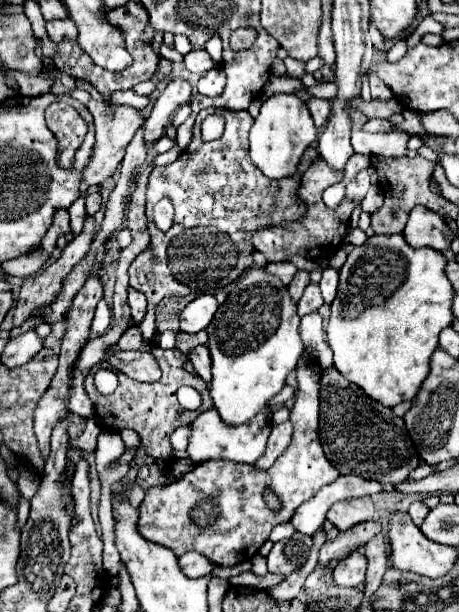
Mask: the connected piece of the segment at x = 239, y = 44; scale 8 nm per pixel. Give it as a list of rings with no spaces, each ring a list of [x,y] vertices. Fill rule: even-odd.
[[[239,28],[231,34],[231,48],[233,50],[241,50],[241,48],[249,48],[255,40],[257,32],[253,32],[251,28]]]

